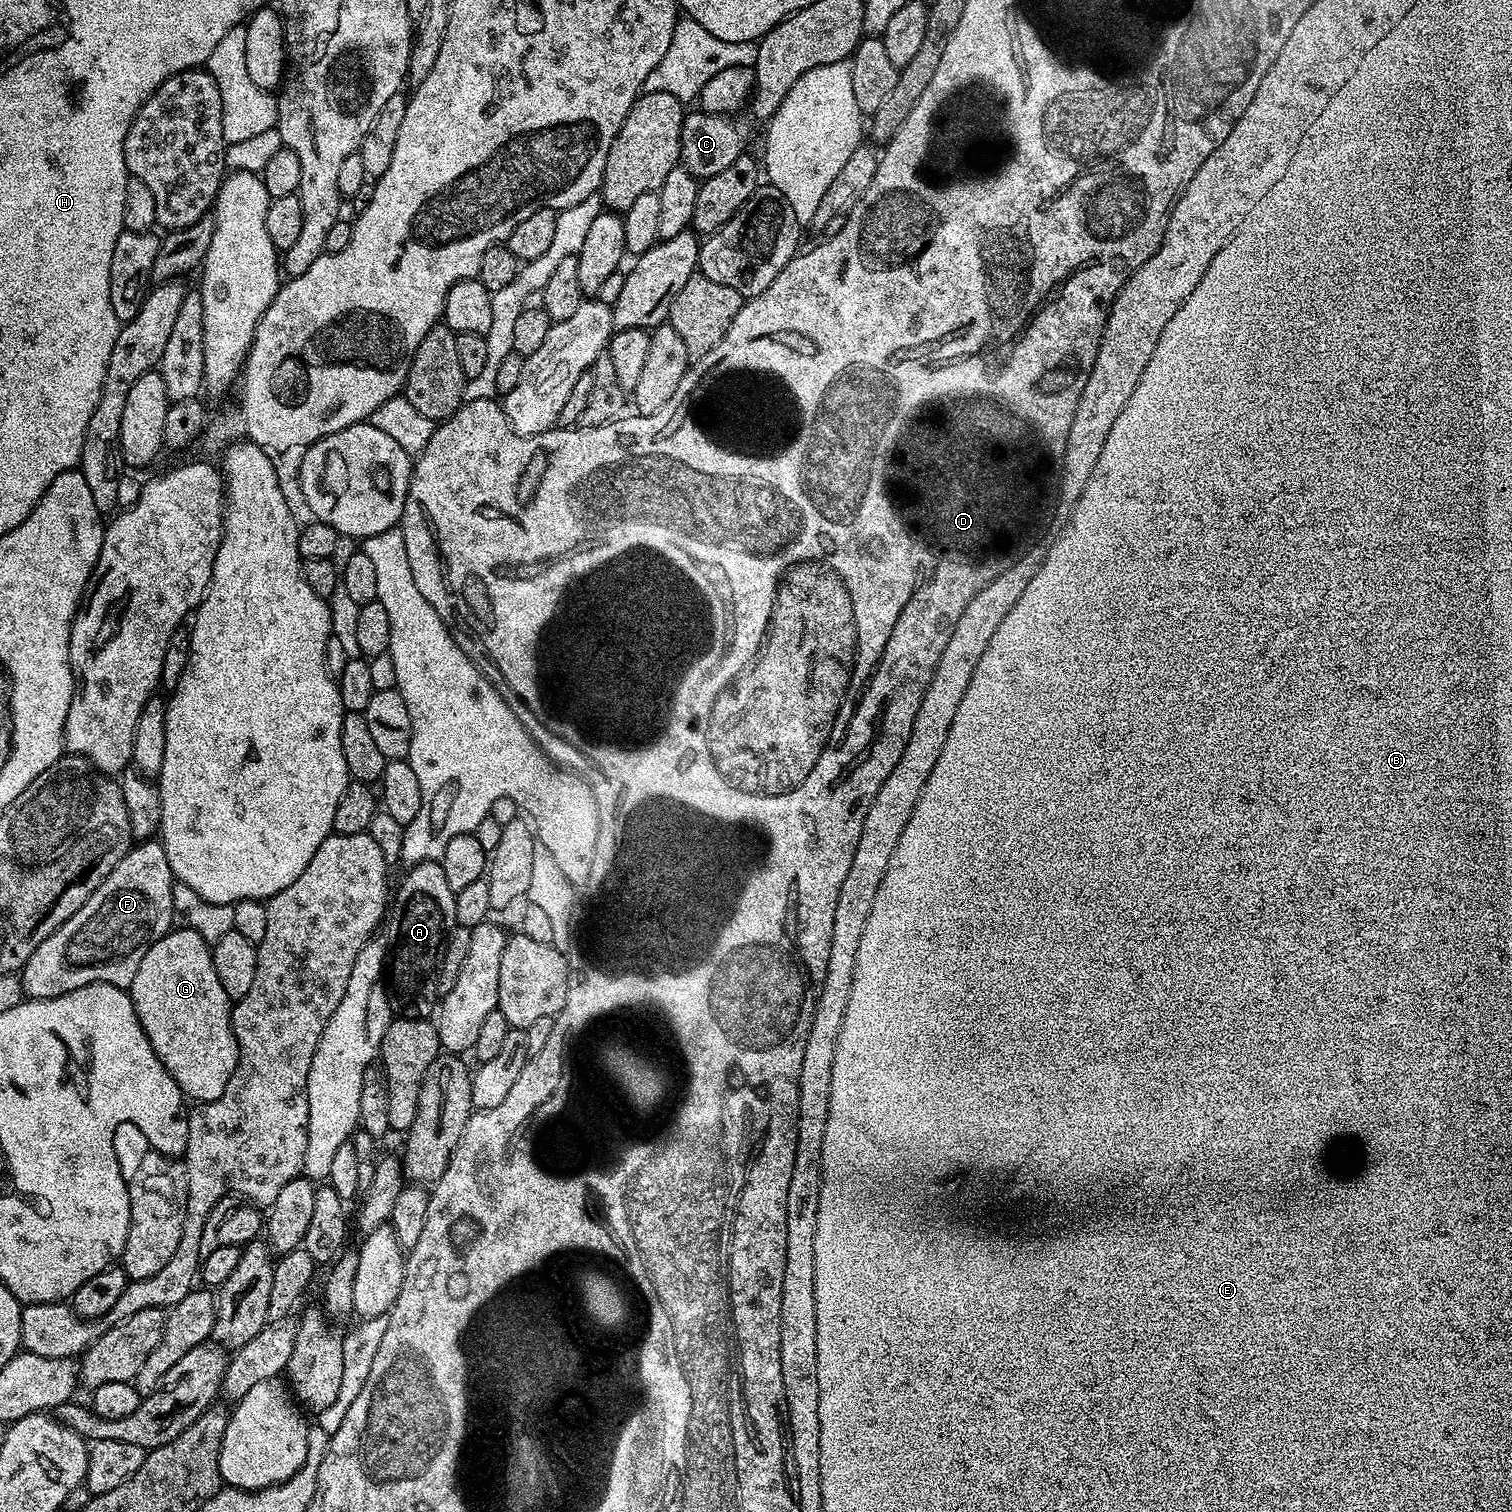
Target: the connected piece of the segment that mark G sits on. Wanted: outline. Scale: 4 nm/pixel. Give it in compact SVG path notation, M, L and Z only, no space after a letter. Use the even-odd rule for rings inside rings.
M178 928L169 930L165 936L158 938L158 942L148 947L146 958L142 958L142 966L138 966L138 974L134 974L130 995L136 1004L138 1022L150 1046L154 1046L154 1054L158 1054L162 1066L166 1066L189 1101L200 1100L199 1103L205 1105L217 1100L232 1082L236 1064L240 1061L240 1048L232 1032L232 1004L226 990L222 990L222 982L218 982L218 970L214 970L211 947L202 934L193 928Z

